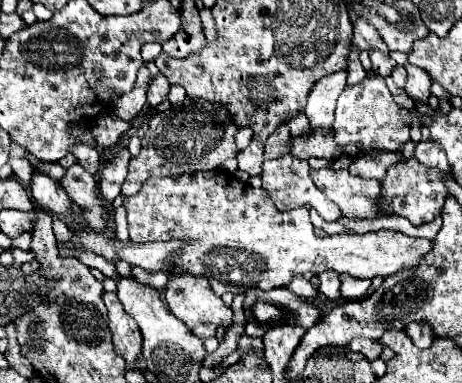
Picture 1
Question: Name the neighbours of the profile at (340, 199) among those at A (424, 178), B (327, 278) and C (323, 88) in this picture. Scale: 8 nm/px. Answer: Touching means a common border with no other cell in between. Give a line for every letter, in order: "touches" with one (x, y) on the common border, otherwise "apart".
A: touches (385, 199)
B: apart
C: apart

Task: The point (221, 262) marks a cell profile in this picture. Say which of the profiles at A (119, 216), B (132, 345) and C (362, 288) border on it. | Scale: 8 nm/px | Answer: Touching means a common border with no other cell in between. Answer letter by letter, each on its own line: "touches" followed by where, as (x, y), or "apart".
A: touches (127, 222)
B: apart
C: touches (354, 276)

